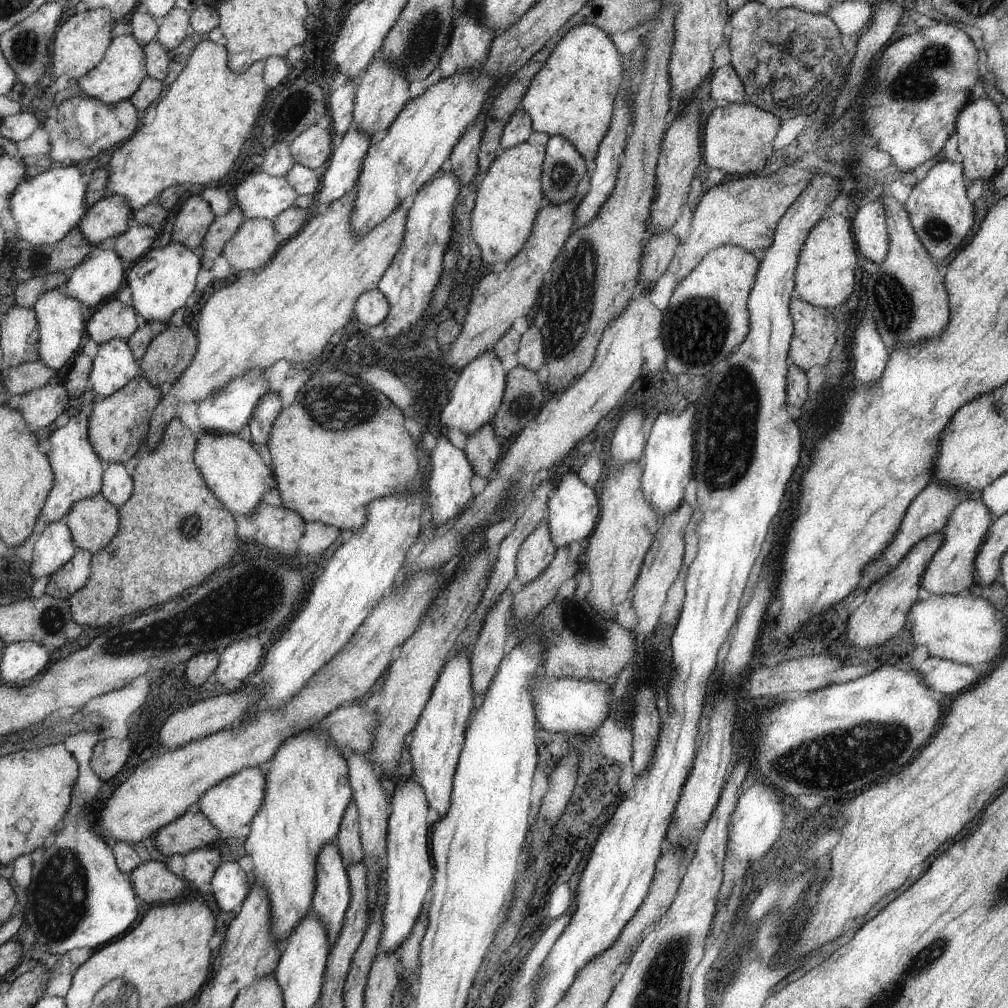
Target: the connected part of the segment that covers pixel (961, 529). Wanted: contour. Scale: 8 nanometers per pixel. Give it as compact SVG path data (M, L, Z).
M980 498L962 500L946 522L947 526L942 533L945 538L943 547L936 552L935 558L928 564L922 587L931 595L956 596L967 593L972 584L976 582L974 580L976 554L980 550L980 544L984 544L993 522L992 512Z

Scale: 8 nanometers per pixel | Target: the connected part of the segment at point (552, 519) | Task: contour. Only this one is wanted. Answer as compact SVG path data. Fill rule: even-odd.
M569 470L558 480L554 497L547 503L547 524L551 528L551 538L557 548L569 547L572 542L581 542L595 531L598 520L598 496L579 474Z

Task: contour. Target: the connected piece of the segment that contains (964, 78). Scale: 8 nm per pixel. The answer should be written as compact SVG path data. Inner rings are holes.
M938 23L931 28L920 28L912 35L904 35L898 42L884 50L874 70L874 88L866 88L864 108L858 124L864 130L856 130L859 138L871 143L878 150L890 154L892 163L902 172L910 172L943 151L952 134L962 108L970 99L971 90L982 79L978 61L979 42L969 38L966 32L950 24Z

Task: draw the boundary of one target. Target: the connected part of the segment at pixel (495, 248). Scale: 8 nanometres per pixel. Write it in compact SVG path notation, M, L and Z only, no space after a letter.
M526 141L502 150L480 182L468 233L480 248L482 260L491 266L515 259L527 245L533 232L534 218L537 218L536 212L540 210L544 198L540 184L543 163L544 146L532 146Z

